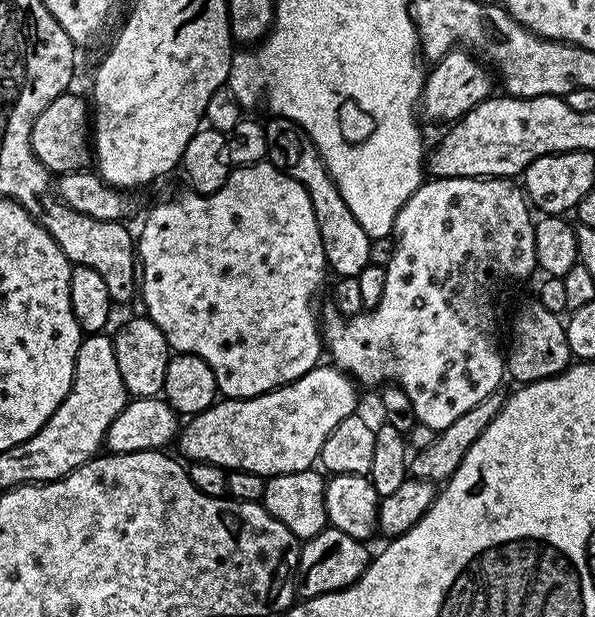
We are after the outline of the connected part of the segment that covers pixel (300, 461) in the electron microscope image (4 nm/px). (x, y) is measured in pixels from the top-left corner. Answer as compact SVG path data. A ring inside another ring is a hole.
M335 366L324 367L311 368L293 384L283 384L281 388L264 392L261 396L251 396L245 400L217 399L215 404L211 404L197 416L191 417L181 427L178 433L181 452L179 455L189 456L187 459L192 462L210 462L226 470L249 472L265 478L301 472L313 467L319 461L322 446L326 446L326 438L330 438L330 430L334 430L334 426L342 422L342 418L353 415L357 411L358 388L352 377Z

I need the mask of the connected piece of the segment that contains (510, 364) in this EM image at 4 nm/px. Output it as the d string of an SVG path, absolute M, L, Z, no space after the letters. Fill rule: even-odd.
M539 302L521 306L512 324L512 341L508 344L508 352L506 348L506 372L509 377L513 376L517 380L517 385L533 384L556 376L573 363L574 357L570 342L566 342L564 325L565 321L559 315L546 310Z

